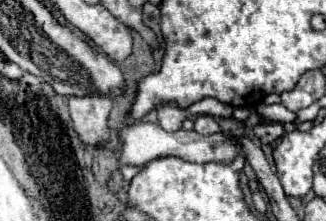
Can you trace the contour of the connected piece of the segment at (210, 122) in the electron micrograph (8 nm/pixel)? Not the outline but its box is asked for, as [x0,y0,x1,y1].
[194,116,220,134]

